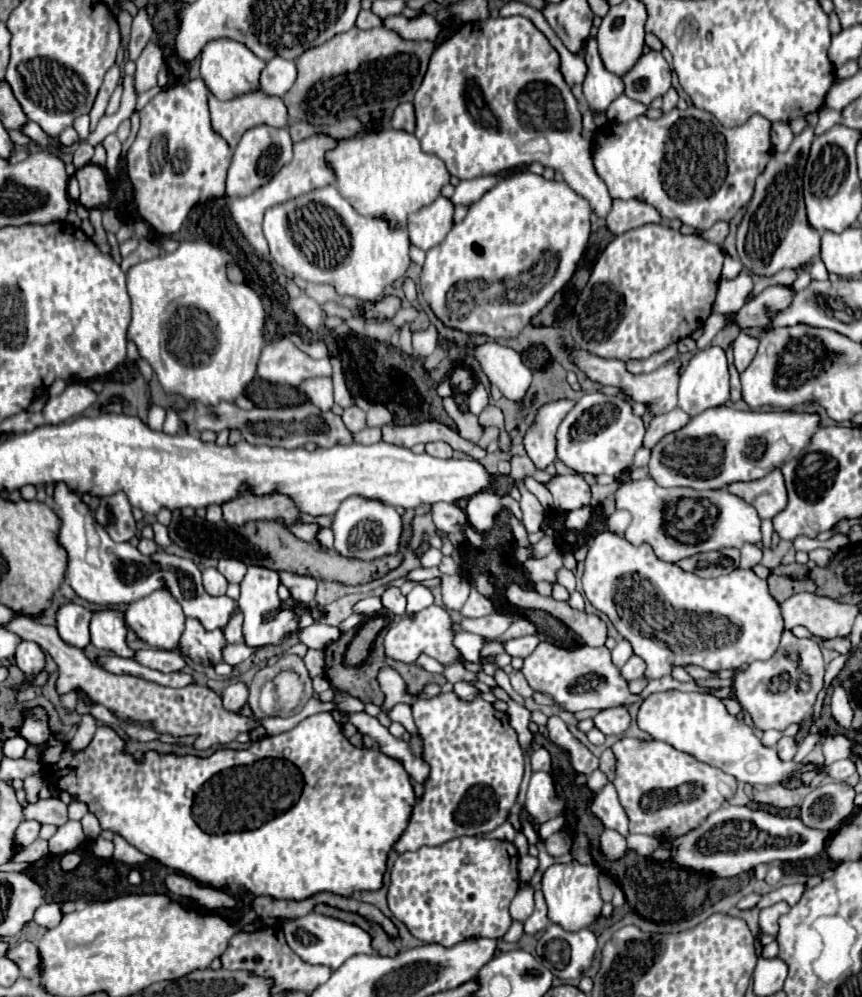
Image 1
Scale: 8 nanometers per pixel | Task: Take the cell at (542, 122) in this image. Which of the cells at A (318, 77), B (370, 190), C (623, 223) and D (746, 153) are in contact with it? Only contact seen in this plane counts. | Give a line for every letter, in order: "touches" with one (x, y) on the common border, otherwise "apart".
A: touches (424, 75)
B: touches (432, 153)
C: touches (609, 210)
D: touches (601, 178)

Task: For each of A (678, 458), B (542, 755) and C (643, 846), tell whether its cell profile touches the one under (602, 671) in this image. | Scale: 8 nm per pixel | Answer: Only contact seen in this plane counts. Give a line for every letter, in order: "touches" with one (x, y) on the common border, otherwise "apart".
A: apart
B: apart
C: apart

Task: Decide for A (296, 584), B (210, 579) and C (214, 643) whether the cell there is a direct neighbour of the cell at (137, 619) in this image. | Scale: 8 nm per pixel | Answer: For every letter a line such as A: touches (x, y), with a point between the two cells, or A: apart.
A: apart
B: apart
C: touches (182, 633)

